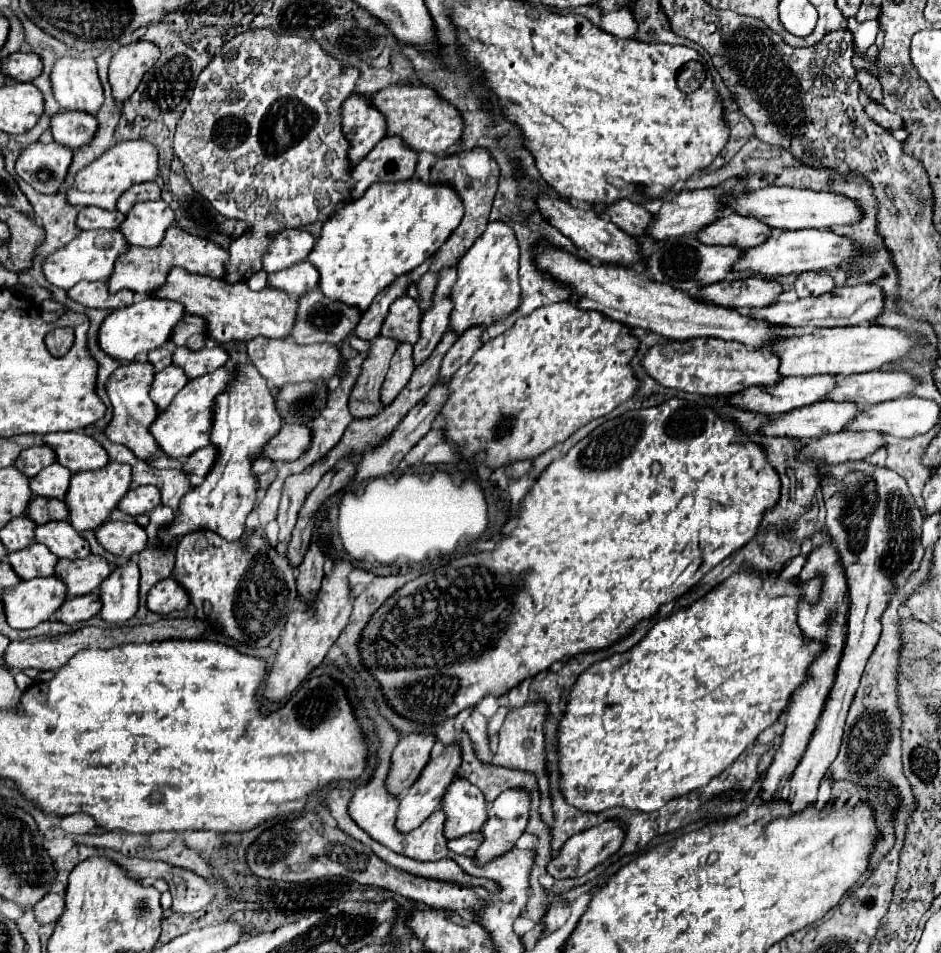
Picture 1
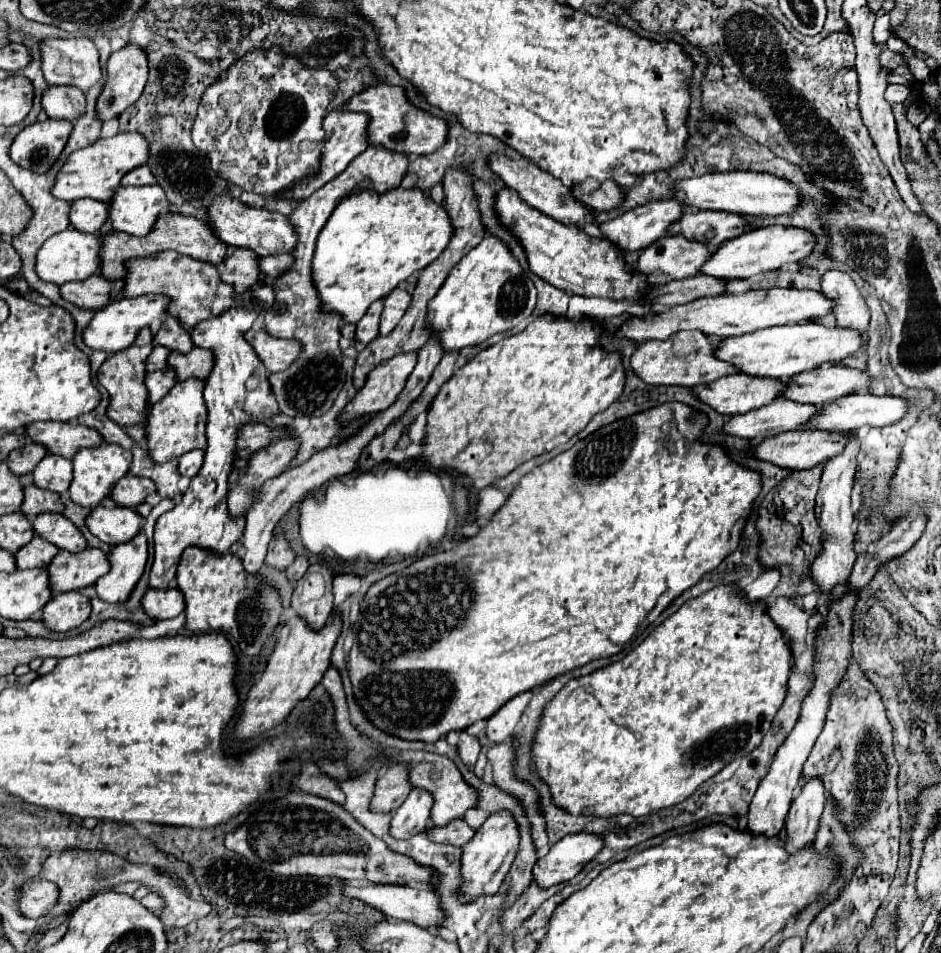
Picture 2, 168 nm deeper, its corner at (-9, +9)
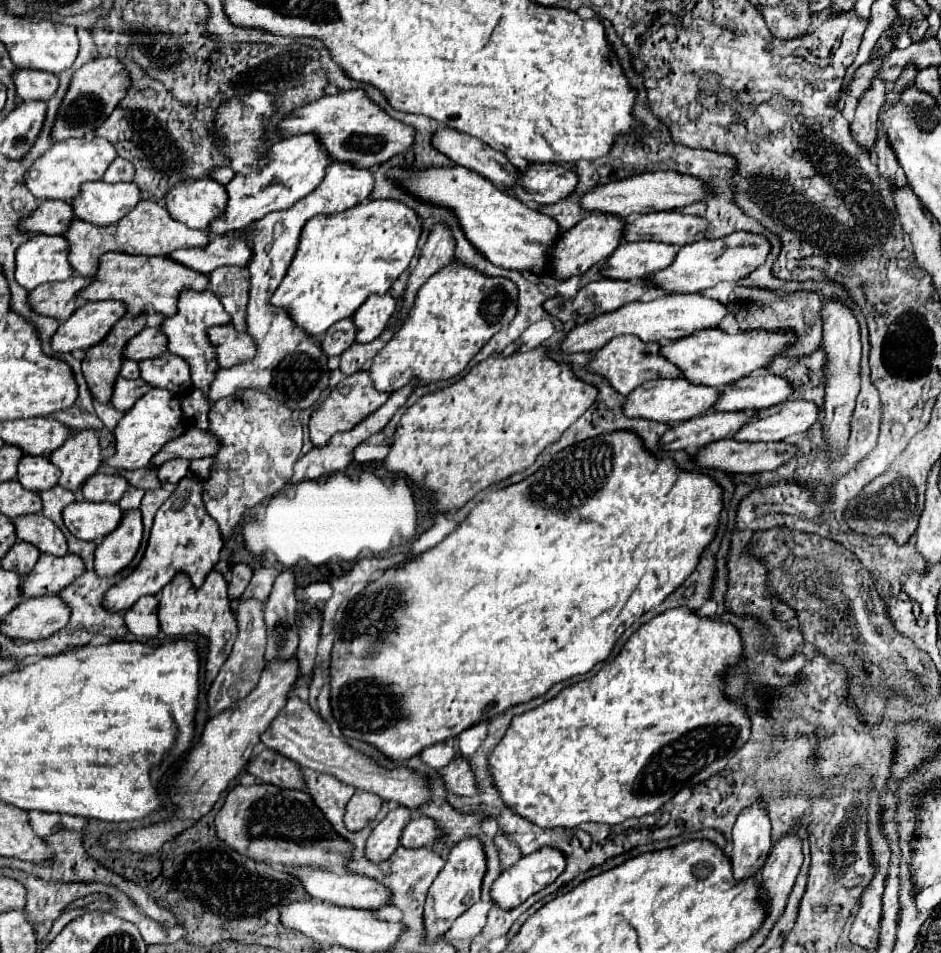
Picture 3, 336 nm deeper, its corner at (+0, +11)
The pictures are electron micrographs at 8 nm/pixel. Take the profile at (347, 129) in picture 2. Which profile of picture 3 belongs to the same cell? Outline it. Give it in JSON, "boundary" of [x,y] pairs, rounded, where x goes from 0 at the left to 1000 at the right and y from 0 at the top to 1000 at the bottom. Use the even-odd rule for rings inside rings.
{"boundary":[[[326,140],[326,142],[313,142],[290,150],[284,156],[284,171],[269,177],[262,184],[250,182],[250,186],[245,188],[248,179],[243,179],[243,173],[226,175],[222,179],[222,186],[233,190],[235,194],[241,192],[239,194],[241,217],[237,226],[222,236],[222,244],[239,247],[245,242],[254,242],[267,236],[269,232],[275,232],[284,224],[307,219],[318,209],[326,207],[341,192],[341,184],[345,184],[345,175],[350,175],[352,171],[354,169],[345,165],[345,158],[341,158],[341,152],[337,150],[335,142]]]}

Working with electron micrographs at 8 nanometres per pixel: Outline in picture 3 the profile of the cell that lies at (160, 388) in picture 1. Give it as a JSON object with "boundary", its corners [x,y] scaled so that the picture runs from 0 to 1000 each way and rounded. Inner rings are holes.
{"boundary":[[[126,396],[120,404],[120,417],[118,417],[118,425],[126,431],[137,431],[143,421],[154,414],[160,406],[152,400],[152,398],[146,398],[146,400],[139,400],[139,398],[131,398]]]}

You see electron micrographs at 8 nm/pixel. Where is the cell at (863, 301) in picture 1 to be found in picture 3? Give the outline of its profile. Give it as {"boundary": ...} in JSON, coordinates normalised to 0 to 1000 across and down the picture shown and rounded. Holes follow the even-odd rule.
{"boundary":[[[745,307],[736,310],[707,310],[698,312],[694,316],[675,316],[664,322],[658,322],[656,326],[634,331],[622,339],[613,339],[598,356],[596,356],[596,368],[598,370],[617,370],[617,368],[632,368],[634,364],[647,360],[647,356],[656,352],[675,352],[681,358],[694,358],[694,360],[715,360],[715,356],[724,356],[728,352],[736,352],[741,347],[758,345],[770,331],[775,331],[775,320],[749,312]]]}

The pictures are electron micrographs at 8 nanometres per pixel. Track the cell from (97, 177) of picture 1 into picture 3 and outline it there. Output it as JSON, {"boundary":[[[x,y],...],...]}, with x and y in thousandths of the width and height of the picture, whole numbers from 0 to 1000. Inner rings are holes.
{"boundary":[[[90,144],[90,146],[71,146],[58,150],[52,158],[48,158],[29,179],[27,179],[27,196],[33,203],[39,203],[39,211],[48,209],[65,209],[73,211],[82,205],[82,196],[90,190],[105,190],[116,171],[124,165],[120,152],[112,146]]]}

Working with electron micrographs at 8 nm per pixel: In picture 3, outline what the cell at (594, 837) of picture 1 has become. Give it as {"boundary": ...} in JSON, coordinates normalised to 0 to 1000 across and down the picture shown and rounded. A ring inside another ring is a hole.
{"boundary":[[[577,889],[575,893],[569,893],[566,897],[560,897],[560,899],[554,899],[545,910],[537,912],[522,929],[522,945],[541,956],[541,954],[547,954],[549,950],[554,950],[560,941],[564,941],[566,937],[579,933],[581,929],[586,929],[594,918],[596,914],[600,912],[600,897],[596,897],[592,891],[586,891],[586,889]]]}

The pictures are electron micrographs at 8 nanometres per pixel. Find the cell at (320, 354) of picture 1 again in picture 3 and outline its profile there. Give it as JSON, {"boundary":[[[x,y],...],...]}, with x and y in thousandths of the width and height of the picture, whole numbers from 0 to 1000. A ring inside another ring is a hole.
{"boundary":[[[245,341],[222,343],[220,354],[222,354],[222,360],[228,364],[228,375],[231,375],[233,385],[245,385],[248,381],[258,381],[260,377],[269,377],[269,368],[273,368],[273,364],[269,364],[269,356],[262,349],[248,347]]]}

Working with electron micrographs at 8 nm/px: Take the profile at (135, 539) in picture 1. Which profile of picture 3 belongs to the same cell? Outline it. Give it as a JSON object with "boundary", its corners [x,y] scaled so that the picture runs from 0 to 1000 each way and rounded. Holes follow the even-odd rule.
{"boundary":[[[80,526],[67,534],[69,553],[88,568],[107,568],[124,555],[131,536],[122,528]]]}

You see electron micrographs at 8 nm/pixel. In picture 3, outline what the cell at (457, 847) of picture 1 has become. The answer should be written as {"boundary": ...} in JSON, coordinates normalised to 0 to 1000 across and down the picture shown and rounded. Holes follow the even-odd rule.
{"boundary":[[[445,857],[445,859],[437,859],[430,866],[424,887],[433,889],[433,891],[435,889],[441,891],[441,889],[452,889],[456,882],[467,882],[467,878],[469,878],[469,874],[467,874],[464,866],[460,864],[460,859]]]}

